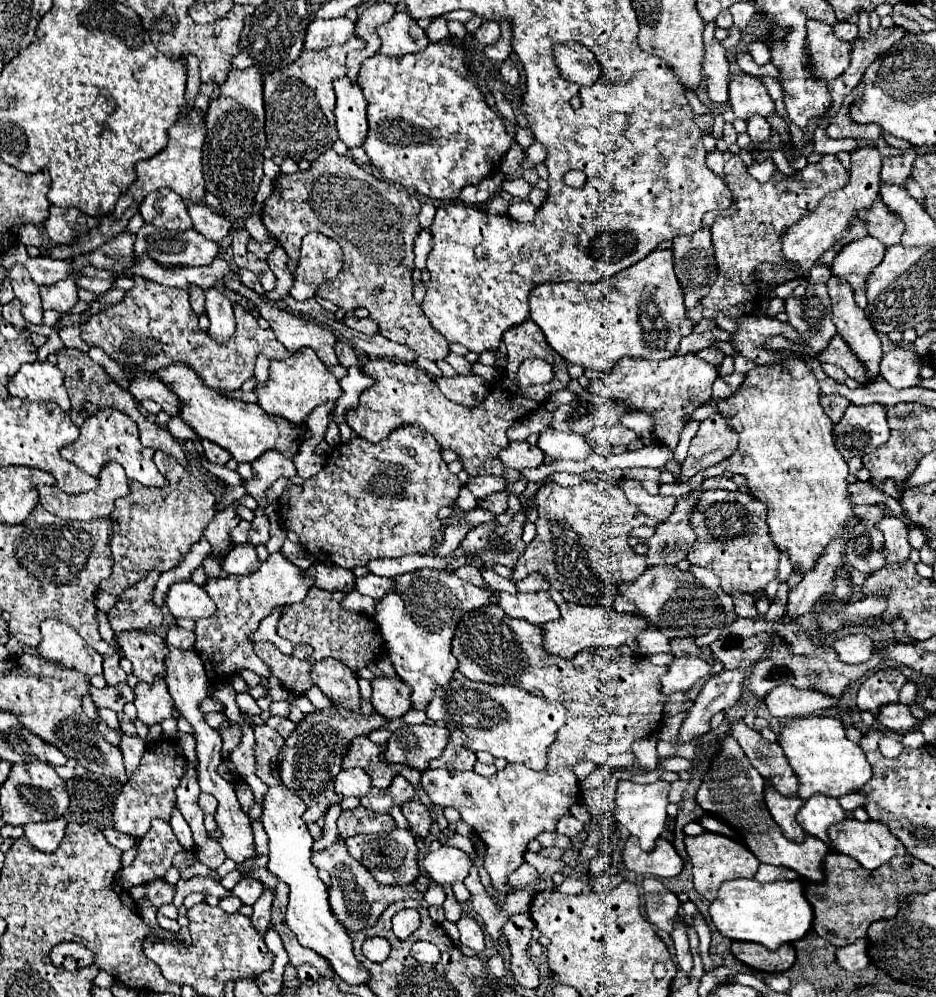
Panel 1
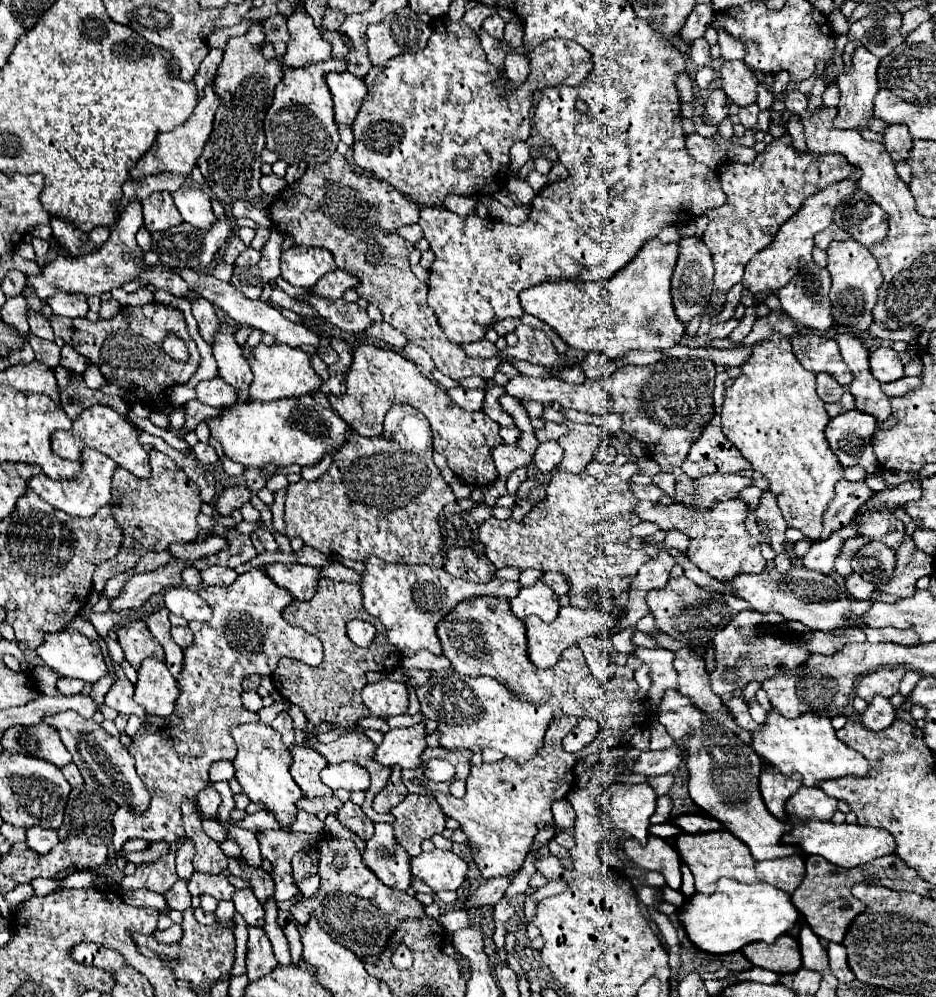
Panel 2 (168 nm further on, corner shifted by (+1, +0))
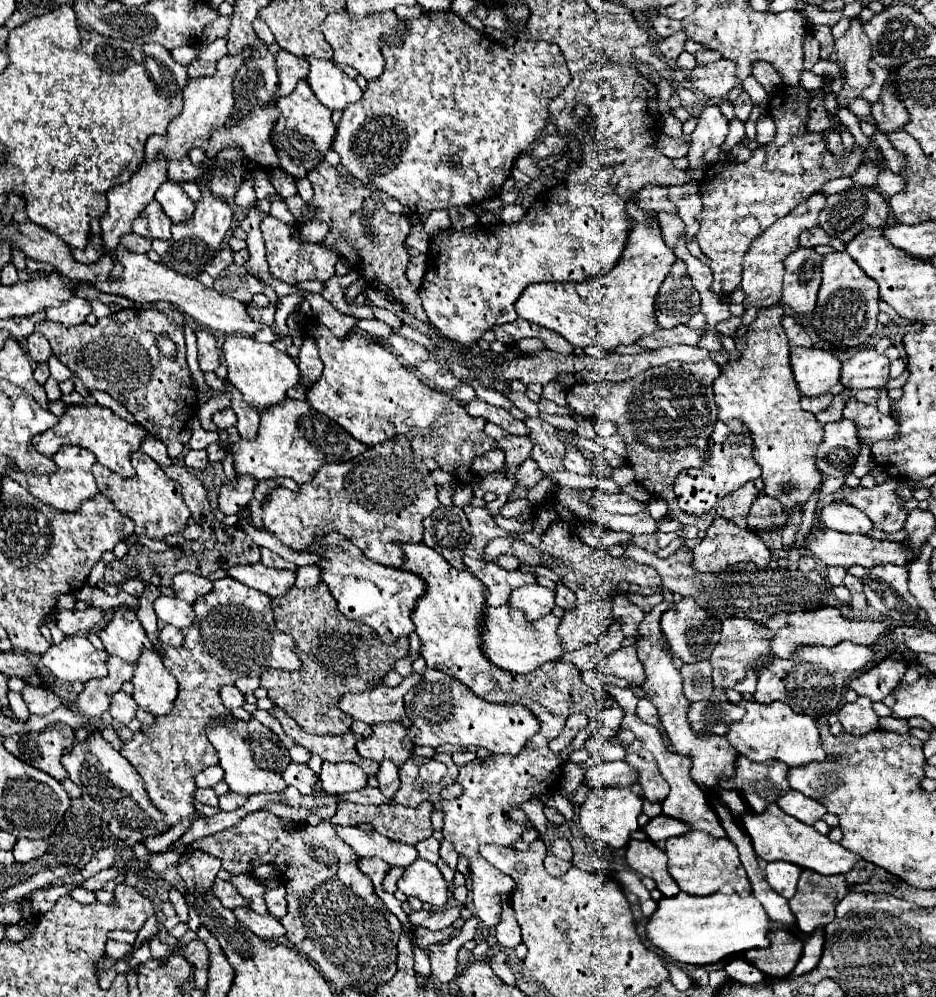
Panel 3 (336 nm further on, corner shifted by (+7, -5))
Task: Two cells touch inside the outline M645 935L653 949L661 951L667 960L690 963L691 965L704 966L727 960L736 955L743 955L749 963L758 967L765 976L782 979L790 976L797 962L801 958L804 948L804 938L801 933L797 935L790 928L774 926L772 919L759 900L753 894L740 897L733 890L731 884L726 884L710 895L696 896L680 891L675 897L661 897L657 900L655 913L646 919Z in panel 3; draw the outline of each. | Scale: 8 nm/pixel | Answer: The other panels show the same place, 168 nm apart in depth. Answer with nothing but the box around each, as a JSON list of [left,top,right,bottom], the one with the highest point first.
[[645,884,774,966],[744,926,803,979]]

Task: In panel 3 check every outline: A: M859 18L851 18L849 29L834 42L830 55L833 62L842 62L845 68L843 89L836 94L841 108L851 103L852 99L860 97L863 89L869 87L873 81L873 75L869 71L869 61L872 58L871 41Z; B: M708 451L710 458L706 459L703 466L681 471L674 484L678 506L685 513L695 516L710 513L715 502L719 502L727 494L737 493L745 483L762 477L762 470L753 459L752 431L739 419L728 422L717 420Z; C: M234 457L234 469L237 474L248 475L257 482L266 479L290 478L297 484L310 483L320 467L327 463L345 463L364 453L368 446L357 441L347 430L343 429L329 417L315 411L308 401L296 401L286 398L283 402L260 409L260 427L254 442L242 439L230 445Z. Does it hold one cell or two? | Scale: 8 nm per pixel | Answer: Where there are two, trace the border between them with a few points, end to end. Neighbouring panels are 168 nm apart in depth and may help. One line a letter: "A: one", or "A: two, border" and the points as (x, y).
A: one
B: one
C: one

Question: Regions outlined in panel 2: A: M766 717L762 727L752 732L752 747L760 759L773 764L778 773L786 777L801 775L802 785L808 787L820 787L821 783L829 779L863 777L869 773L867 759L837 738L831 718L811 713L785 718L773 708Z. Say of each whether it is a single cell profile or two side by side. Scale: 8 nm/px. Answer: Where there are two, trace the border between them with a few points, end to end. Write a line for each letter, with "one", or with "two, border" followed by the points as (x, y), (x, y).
A: one

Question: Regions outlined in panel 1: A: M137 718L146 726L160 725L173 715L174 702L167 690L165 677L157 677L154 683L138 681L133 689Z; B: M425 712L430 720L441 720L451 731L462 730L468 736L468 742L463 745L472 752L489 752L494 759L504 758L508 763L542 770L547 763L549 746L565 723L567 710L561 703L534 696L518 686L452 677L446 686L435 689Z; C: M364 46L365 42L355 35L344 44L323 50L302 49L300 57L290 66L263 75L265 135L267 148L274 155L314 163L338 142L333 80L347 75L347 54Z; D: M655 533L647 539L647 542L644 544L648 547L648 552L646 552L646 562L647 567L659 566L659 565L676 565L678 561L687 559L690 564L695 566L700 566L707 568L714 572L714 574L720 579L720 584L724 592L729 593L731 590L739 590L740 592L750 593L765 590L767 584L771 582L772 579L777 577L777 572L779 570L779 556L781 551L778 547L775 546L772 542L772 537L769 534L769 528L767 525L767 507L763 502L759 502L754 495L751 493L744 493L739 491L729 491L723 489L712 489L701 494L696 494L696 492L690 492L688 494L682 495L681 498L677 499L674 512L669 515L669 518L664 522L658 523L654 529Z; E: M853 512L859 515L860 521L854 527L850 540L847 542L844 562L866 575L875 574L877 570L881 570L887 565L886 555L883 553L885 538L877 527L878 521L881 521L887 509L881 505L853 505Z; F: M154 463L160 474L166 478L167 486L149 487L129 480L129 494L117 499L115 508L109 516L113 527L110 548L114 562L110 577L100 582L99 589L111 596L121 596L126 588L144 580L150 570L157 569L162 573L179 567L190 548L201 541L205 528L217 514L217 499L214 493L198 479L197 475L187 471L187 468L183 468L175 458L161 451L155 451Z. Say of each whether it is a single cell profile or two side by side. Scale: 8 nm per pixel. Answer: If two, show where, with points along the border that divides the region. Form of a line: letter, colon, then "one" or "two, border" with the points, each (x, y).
A: one
B: one
C: one
D: two, border (698, 496), (688, 518), (695, 537), (687, 550), (686, 558)
E: one
F: one

